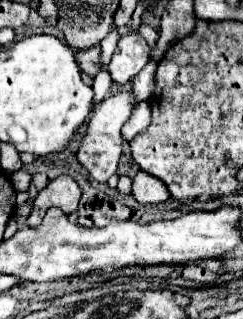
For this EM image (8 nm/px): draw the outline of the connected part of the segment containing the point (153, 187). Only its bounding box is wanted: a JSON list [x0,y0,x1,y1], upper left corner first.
[132,170,170,204]

